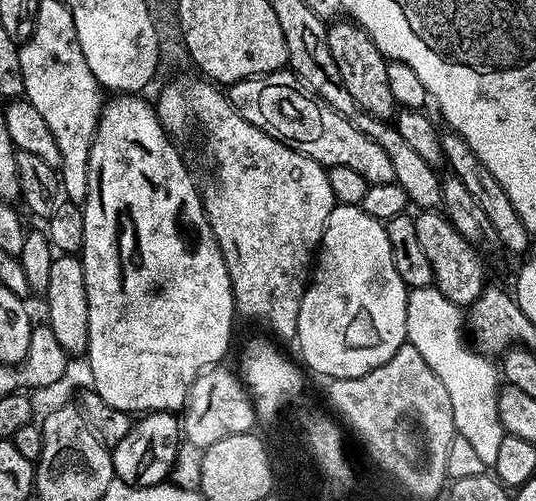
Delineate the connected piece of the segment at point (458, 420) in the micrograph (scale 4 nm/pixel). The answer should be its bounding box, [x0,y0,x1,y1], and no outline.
[405,285,505,468]

